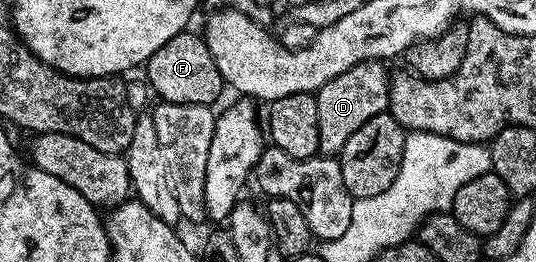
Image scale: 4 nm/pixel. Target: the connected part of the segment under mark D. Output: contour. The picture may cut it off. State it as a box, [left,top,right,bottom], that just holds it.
[314,60,391,158]

